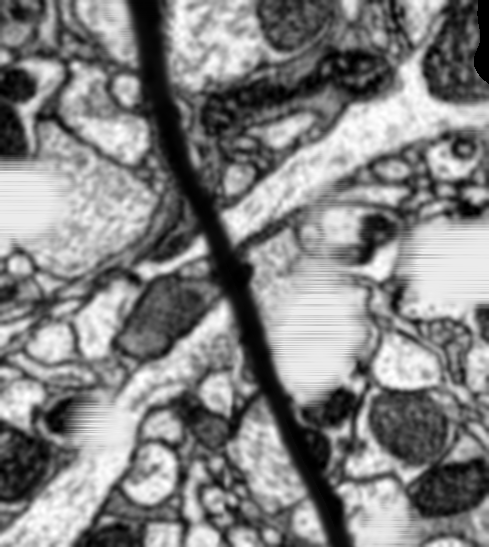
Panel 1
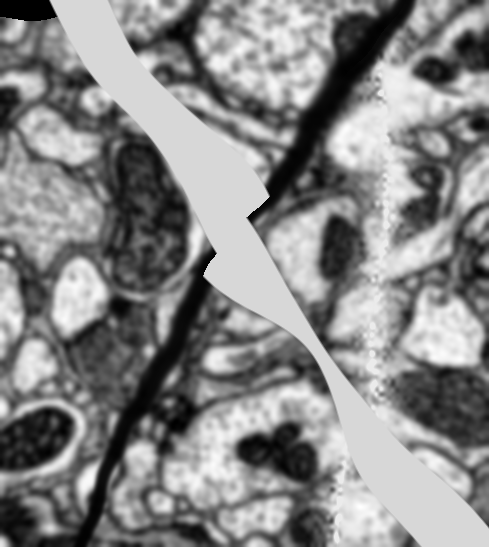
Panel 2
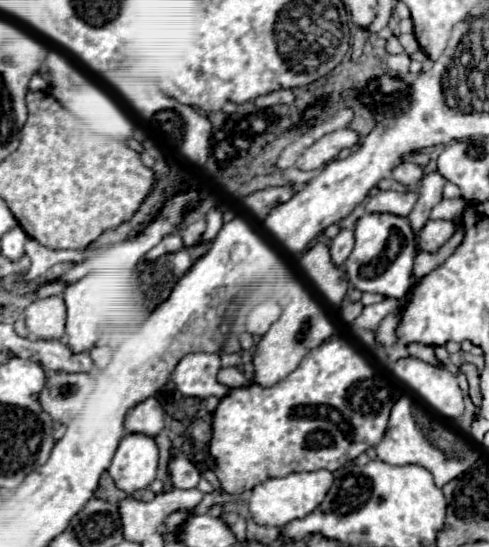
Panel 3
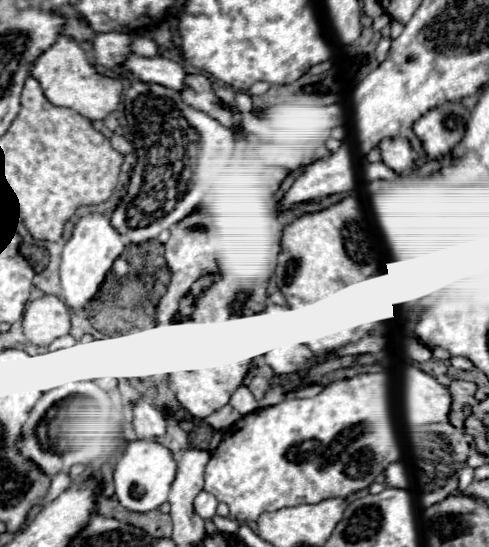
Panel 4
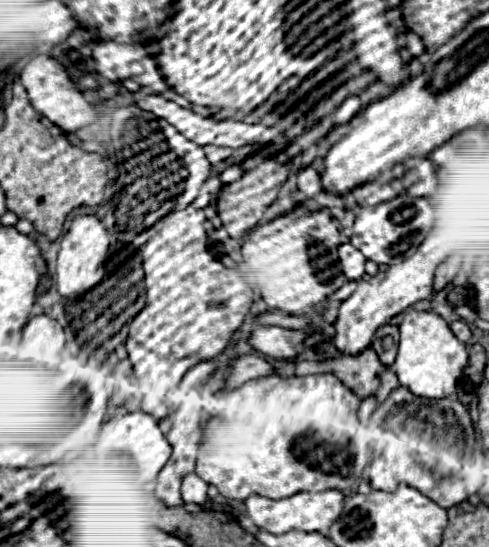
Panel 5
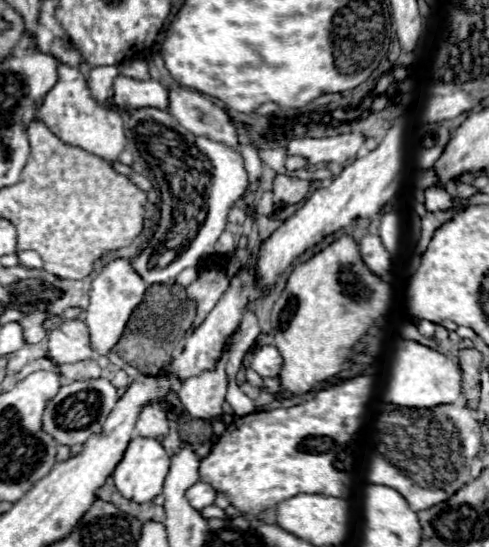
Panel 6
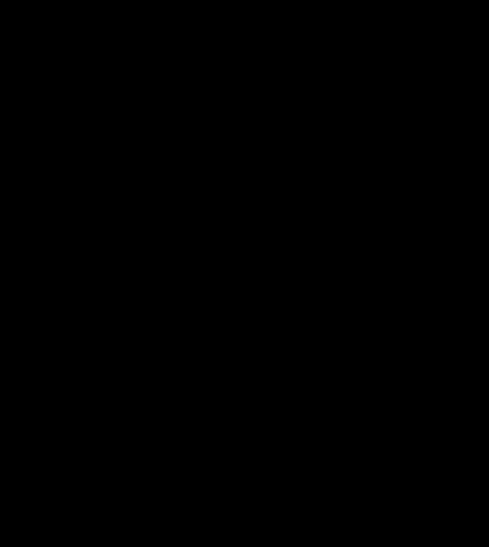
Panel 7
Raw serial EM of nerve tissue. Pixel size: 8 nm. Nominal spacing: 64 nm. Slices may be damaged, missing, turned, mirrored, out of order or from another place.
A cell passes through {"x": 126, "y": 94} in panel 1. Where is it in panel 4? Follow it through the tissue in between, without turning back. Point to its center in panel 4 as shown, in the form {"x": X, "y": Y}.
{"x": 111, "y": 49}

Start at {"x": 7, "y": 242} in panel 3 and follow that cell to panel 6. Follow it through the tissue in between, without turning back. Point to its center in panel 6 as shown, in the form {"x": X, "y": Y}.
{"x": 31, "y": 260}

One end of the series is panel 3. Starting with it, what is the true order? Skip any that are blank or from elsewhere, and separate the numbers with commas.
3, 1, 6, 4, 2, 5

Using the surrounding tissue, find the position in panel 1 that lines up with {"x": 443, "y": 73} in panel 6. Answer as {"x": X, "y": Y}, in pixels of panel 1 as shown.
{"x": 463, "y": 87}

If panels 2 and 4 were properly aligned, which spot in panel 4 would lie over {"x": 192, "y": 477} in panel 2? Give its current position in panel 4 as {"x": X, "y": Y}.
{"x": 235, "y": 483}

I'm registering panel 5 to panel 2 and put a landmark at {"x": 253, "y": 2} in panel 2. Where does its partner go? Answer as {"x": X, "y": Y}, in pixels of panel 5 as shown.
{"x": 213, "y": 15}

